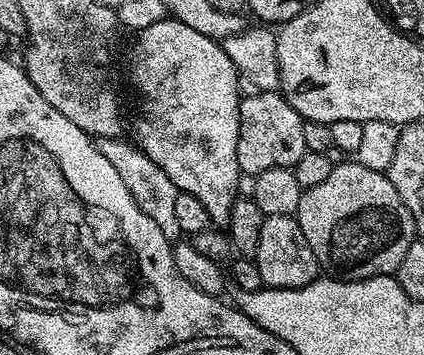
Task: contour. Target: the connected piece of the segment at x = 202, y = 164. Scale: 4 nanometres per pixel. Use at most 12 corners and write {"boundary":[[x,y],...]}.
{"boundary":[[169,16],[135,38],[135,145],[227,227],[242,79]]}

